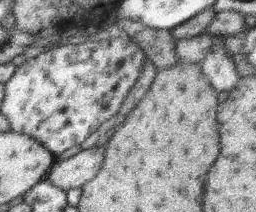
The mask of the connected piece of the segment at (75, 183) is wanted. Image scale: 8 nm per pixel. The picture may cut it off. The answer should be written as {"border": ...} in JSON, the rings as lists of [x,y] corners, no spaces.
{"border":[[[99,144],[81,150],[68,159],[57,158],[45,179],[66,192],[83,186],[98,173],[104,157],[104,148],[105,144]]]}

